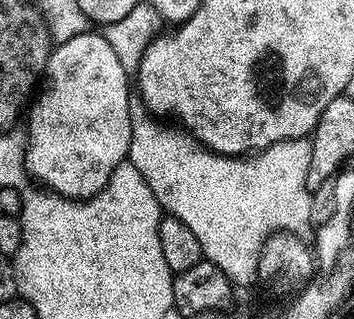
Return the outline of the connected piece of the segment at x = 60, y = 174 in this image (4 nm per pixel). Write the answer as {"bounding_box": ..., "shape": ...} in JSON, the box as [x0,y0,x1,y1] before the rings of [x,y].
{"bounding_box":[26,30,133,199],"shape":[[[88,30],[58,43],[47,60],[42,86],[27,119],[26,166],[53,192],[71,199],[91,199],[104,188],[113,170],[126,161],[132,140],[133,109],[129,102],[129,74],[121,66],[106,35]]]}

